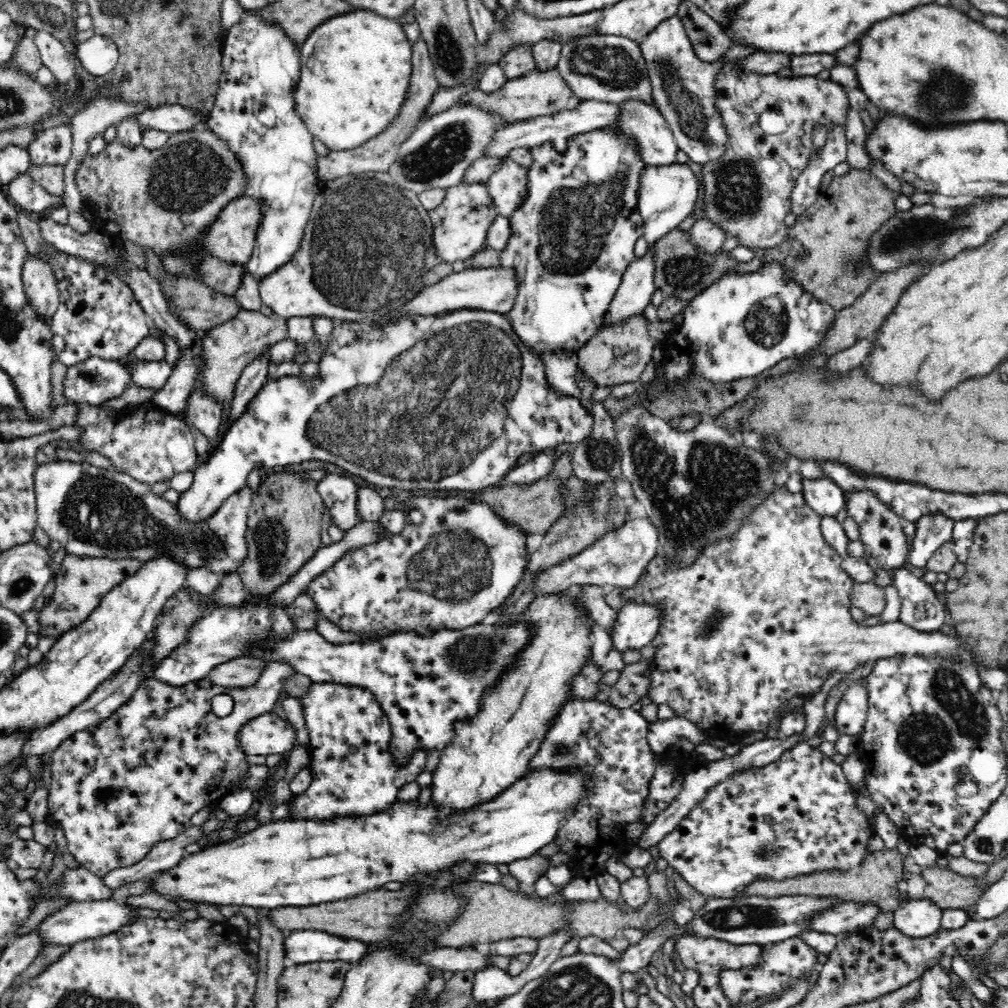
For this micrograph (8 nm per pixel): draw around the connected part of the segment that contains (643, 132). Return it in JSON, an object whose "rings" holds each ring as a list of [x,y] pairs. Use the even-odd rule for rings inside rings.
{"rings":[[[630,99],[621,103],[619,108],[621,112],[618,120],[602,129],[610,131],[614,135],[624,135],[628,139],[634,139],[638,157],[644,161],[645,166],[668,166],[668,164],[676,163],[676,152],[678,152],[676,139],[668,127],[666,119],[661,116],[654,105],[646,104],[638,99]]]}

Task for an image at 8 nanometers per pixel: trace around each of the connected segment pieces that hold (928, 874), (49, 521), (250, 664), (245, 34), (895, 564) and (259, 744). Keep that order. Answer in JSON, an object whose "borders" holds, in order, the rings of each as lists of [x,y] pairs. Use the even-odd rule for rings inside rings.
{"borders":[[[[937,863],[921,867],[920,874],[926,886],[918,899],[932,901],[941,909],[961,908],[966,911],[978,902],[981,894],[990,886],[983,880],[985,874],[965,876]]],[[[54,461],[36,467],[33,475],[37,526],[52,540],[58,540],[68,554],[78,556],[105,556],[106,558],[137,558],[146,562],[154,556],[171,554],[181,560],[187,568],[207,566],[214,574],[234,572],[242,558],[248,556],[248,545],[244,539],[248,525],[248,514],[254,492],[247,485],[244,489],[228,497],[220,510],[204,524],[185,524],[178,515],[174,504],[154,494],[146,485],[125,473],[110,472],[102,467],[74,462]]],[[[236,657],[214,666],[207,677],[218,686],[246,688],[260,678],[266,665],[266,661],[254,659],[254,657]]],[[[260,10],[245,11],[225,36],[221,60],[223,72],[214,107],[206,120],[205,129],[226,142],[242,167],[242,197],[260,201],[260,224],[256,228],[252,256],[245,265],[256,279],[276,272],[278,266],[290,262],[294,253],[300,249],[313,202],[323,183],[317,173],[319,154],[313,145],[314,136],[296,112],[296,96],[292,95],[301,72],[300,47],[277,22],[265,20]]],[[[856,492],[856,494],[846,494],[848,515],[850,515],[858,526],[860,527],[859,539],[864,543],[865,549],[869,552],[867,563],[872,566],[876,571],[878,578],[873,582],[884,589],[886,586],[898,584],[897,581],[891,579],[892,568],[902,568],[904,562],[906,562],[906,556],[910,547],[906,535],[902,531],[904,522],[894,512],[890,511],[890,508],[886,507],[882,501],[878,500],[878,497],[872,492]]],[[[272,712],[253,719],[239,733],[239,743],[246,754],[294,754],[298,731],[292,723]]]]}

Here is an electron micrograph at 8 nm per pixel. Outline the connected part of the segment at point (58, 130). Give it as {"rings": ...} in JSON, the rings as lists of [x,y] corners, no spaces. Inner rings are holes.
{"rings":[[[66,125],[38,131],[26,148],[32,165],[65,165],[72,154],[71,127]]]}

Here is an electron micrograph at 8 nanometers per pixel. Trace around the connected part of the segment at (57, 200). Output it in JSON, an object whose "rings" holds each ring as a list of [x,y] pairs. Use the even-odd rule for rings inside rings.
{"rings":[[[26,172],[7,184],[7,195],[22,211],[42,212],[47,208],[65,206],[63,196],[56,196],[36,184]]]}

